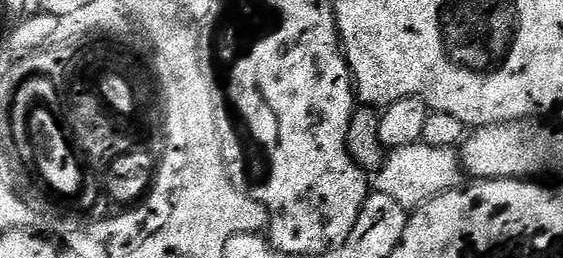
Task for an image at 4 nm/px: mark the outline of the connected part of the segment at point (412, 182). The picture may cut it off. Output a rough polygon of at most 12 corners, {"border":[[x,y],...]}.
{"border":[[419,140],[375,170],[377,193],[415,207],[465,177],[455,148]]}

